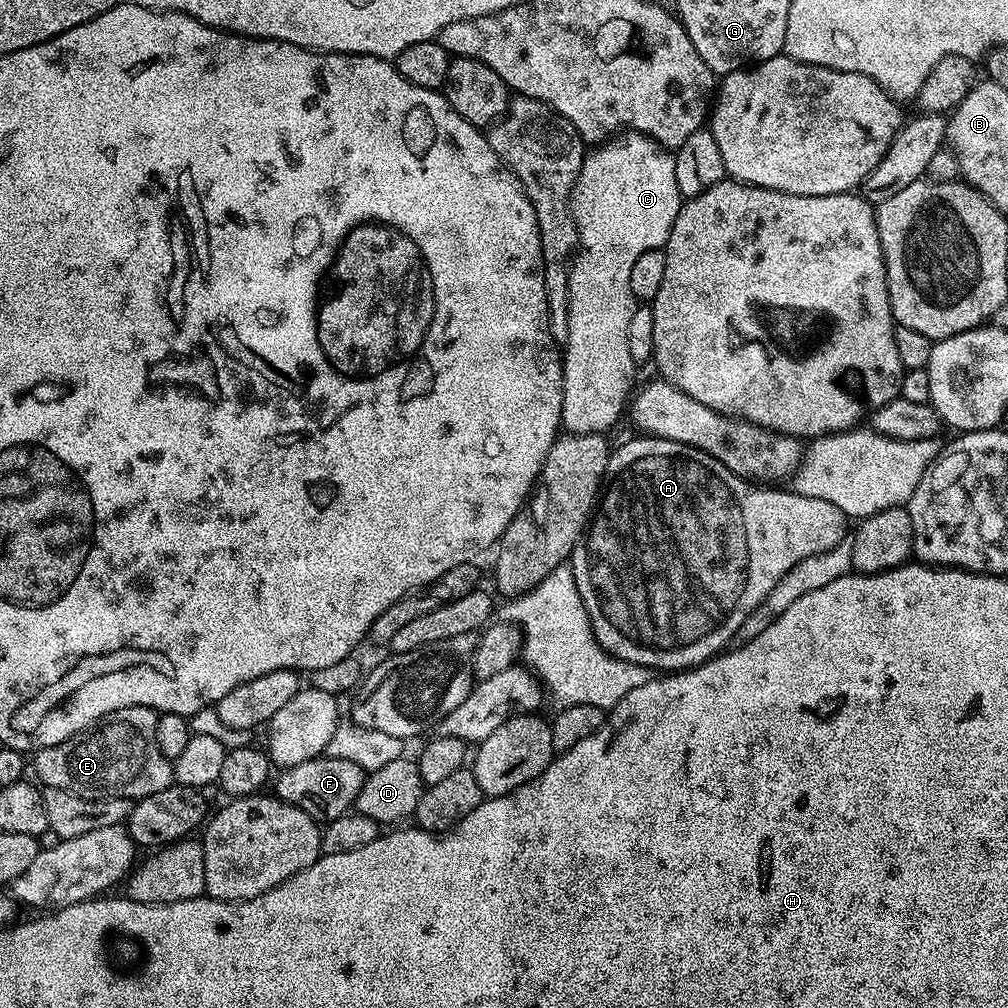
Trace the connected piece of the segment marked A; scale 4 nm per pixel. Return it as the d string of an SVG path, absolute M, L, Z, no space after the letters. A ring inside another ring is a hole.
M643 434L635 438L637 440L626 441L617 452L615 449L609 455L604 479L600 482L596 507L582 533L580 543L572 552L570 563L578 594L582 594L582 602L594 630L594 638L600 643L602 650L620 660L671 674L686 668L697 668L725 651L735 641L736 631L742 626L742 622L746 622L751 612L763 603L775 584L791 567L797 566L798 562L811 555L825 554L849 535L850 518L845 512L838 510L834 502L822 502L822 498L806 498L791 490L783 492L780 489L783 487L780 486L761 486L744 480L738 474L726 470L726 466L722 466L718 458L692 448L689 444Z

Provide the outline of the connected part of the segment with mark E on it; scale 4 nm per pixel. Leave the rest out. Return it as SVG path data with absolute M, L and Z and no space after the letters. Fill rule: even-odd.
M142 706L114 710L103 716L99 724L66 738L66 742L39 748L34 754L35 779L44 788L70 790L70 794L95 800L122 798L135 802L166 790L174 782L174 764L158 750L154 740L157 715L152 708Z

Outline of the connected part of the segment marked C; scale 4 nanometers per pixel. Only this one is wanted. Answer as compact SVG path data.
M625 131L617 135L611 142L605 142L595 150L589 151L584 158L584 165L576 179L576 185L572 188L572 203L570 214L576 220L576 229L580 235L580 246L572 261L572 270L568 274L568 343L562 352L564 361L564 393L562 394L562 418L560 423L565 433L574 434L608 434L611 428L620 420L620 415L625 415L630 404L630 397L634 392L634 385L637 383L636 371L638 365L636 359L630 354L630 318L634 318L634 310L638 306L638 301L630 290L630 272L634 267L634 262L646 251L663 249L667 244L674 218L678 218L682 197L678 190L678 178L674 178L674 166L676 157L667 148L660 147L655 140L649 136L643 136L641 132Z

